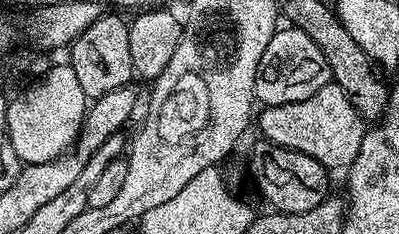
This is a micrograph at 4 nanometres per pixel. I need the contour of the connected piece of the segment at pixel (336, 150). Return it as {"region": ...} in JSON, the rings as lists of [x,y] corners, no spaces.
{"region":[[[328,81],[314,92],[314,96],[306,96],[306,100],[264,106],[261,111],[258,126],[260,122],[263,141],[273,142],[282,148],[294,148],[294,152],[306,152],[306,156],[314,156],[314,160],[328,167],[329,171],[343,171],[351,166],[358,156],[358,148],[362,148],[366,123],[354,104],[350,104],[350,96],[342,92],[337,82]]]}

